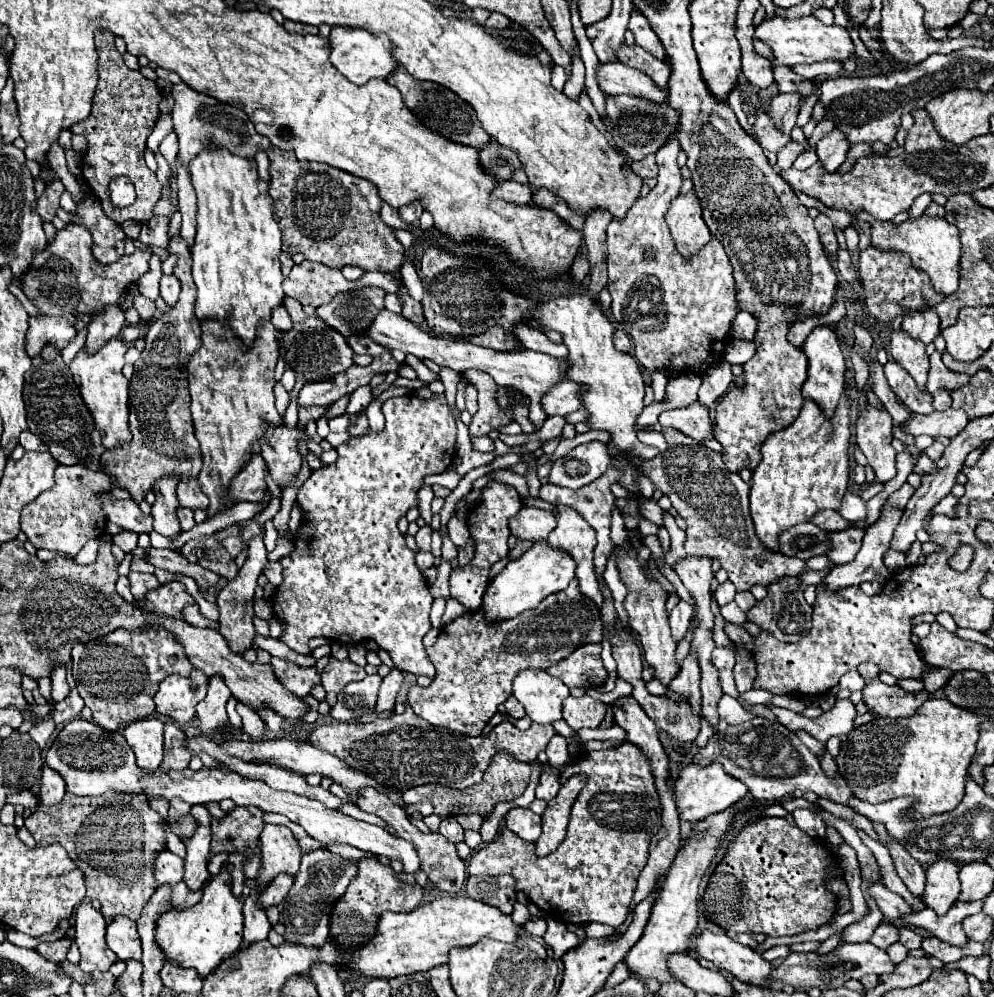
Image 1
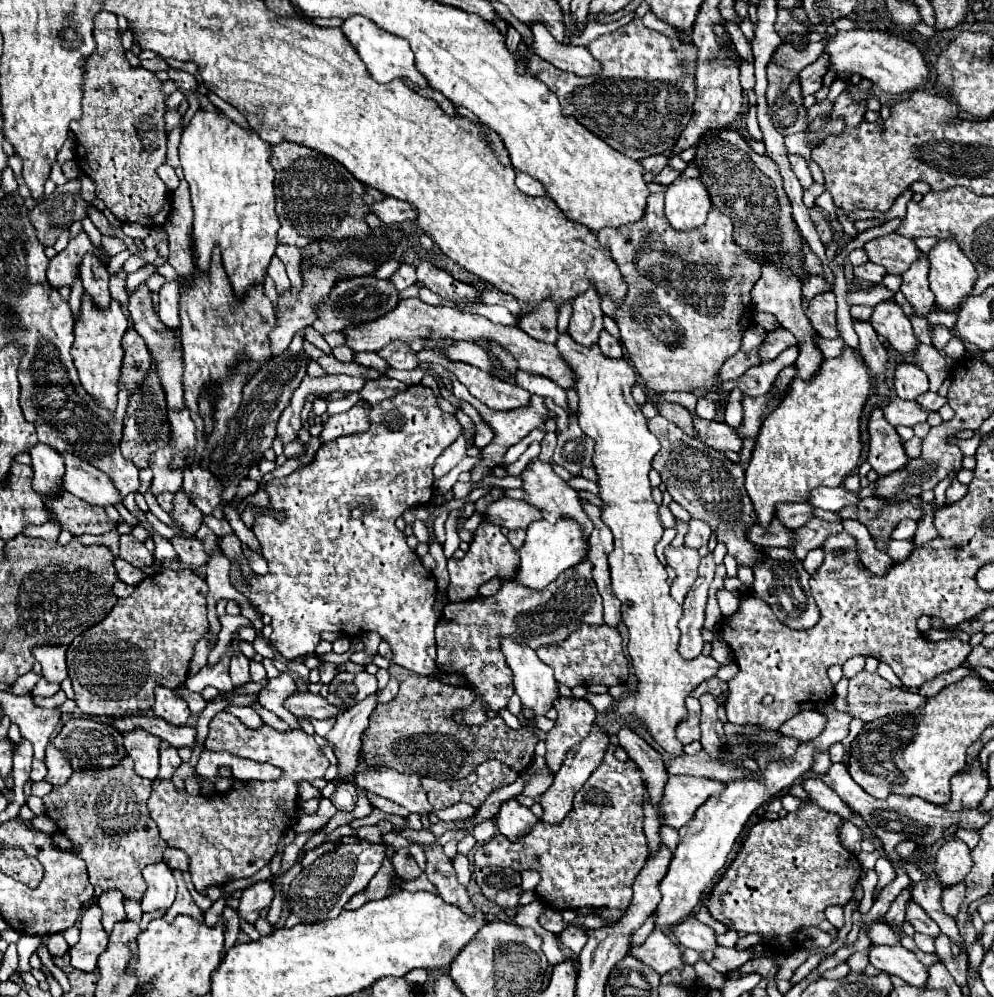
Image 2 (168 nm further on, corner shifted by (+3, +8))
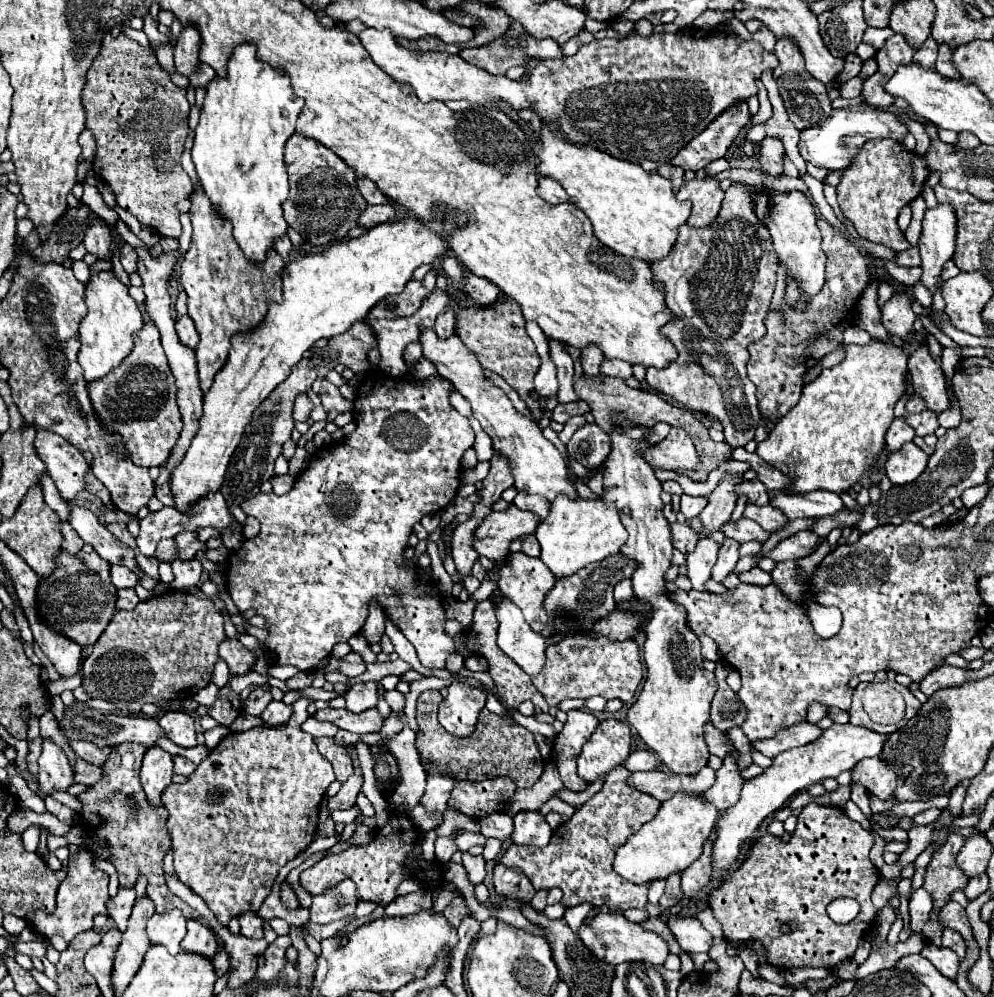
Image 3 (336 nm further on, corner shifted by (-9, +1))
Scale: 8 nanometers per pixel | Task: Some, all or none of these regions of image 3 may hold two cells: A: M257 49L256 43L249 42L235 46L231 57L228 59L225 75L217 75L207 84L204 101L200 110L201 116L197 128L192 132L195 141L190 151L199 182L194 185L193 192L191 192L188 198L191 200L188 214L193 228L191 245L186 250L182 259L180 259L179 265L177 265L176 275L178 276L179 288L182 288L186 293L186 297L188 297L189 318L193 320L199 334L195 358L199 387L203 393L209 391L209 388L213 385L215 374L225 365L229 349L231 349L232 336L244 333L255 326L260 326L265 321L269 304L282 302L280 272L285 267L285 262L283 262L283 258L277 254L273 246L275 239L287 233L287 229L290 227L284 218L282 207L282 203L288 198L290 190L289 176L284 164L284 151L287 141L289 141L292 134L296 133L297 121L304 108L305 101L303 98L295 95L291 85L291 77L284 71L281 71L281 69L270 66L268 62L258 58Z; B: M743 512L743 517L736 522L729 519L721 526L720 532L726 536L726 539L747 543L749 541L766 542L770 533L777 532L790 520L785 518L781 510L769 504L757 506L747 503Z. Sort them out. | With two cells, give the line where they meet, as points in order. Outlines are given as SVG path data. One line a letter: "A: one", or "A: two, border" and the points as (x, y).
A: two, border (199, 182), (216, 210), (230, 222), (232, 236), (249, 260), (262, 261), (272, 248)
B: two, border (743, 517), (756, 521), (769, 533)

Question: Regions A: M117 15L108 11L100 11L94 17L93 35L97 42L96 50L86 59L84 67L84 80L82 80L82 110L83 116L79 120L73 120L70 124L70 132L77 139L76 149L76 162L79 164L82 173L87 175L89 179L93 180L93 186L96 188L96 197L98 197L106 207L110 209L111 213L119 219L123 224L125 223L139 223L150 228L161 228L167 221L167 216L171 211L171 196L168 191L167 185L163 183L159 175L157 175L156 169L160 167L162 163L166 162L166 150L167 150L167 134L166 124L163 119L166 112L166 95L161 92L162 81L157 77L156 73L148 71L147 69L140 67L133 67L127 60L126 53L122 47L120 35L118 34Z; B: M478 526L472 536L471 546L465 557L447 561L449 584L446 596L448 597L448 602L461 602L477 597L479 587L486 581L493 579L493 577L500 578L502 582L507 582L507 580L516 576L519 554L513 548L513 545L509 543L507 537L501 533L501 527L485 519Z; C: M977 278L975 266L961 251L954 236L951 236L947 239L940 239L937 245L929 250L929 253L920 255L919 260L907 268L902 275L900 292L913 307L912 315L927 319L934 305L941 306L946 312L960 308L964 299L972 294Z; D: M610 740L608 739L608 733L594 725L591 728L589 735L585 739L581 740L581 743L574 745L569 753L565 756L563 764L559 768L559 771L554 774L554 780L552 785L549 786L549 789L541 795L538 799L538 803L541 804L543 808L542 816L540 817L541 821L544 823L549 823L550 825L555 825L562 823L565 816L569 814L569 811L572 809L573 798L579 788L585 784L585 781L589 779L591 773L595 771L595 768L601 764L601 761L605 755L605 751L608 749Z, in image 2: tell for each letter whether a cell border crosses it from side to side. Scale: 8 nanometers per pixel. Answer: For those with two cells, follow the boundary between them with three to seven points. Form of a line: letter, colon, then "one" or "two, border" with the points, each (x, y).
A: one
B: one
C: two, border (926, 254), (928, 287), (933, 294), (933, 301), (936, 304)
D: one

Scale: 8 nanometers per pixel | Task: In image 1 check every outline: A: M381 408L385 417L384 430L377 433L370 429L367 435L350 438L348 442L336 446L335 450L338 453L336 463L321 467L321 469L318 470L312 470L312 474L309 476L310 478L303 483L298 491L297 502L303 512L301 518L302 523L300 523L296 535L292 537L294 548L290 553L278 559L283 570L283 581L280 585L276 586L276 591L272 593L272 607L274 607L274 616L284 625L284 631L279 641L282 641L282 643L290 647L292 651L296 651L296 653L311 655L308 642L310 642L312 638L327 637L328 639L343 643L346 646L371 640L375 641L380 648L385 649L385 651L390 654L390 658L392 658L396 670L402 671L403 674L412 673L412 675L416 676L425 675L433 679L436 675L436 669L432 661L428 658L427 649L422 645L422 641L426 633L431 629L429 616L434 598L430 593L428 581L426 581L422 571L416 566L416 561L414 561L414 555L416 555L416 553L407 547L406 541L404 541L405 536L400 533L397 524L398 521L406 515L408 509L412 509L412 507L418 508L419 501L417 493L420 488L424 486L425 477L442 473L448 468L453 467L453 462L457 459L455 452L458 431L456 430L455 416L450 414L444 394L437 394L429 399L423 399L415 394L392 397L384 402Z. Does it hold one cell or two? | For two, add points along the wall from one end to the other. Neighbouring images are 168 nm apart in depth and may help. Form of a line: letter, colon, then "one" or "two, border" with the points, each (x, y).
A: one

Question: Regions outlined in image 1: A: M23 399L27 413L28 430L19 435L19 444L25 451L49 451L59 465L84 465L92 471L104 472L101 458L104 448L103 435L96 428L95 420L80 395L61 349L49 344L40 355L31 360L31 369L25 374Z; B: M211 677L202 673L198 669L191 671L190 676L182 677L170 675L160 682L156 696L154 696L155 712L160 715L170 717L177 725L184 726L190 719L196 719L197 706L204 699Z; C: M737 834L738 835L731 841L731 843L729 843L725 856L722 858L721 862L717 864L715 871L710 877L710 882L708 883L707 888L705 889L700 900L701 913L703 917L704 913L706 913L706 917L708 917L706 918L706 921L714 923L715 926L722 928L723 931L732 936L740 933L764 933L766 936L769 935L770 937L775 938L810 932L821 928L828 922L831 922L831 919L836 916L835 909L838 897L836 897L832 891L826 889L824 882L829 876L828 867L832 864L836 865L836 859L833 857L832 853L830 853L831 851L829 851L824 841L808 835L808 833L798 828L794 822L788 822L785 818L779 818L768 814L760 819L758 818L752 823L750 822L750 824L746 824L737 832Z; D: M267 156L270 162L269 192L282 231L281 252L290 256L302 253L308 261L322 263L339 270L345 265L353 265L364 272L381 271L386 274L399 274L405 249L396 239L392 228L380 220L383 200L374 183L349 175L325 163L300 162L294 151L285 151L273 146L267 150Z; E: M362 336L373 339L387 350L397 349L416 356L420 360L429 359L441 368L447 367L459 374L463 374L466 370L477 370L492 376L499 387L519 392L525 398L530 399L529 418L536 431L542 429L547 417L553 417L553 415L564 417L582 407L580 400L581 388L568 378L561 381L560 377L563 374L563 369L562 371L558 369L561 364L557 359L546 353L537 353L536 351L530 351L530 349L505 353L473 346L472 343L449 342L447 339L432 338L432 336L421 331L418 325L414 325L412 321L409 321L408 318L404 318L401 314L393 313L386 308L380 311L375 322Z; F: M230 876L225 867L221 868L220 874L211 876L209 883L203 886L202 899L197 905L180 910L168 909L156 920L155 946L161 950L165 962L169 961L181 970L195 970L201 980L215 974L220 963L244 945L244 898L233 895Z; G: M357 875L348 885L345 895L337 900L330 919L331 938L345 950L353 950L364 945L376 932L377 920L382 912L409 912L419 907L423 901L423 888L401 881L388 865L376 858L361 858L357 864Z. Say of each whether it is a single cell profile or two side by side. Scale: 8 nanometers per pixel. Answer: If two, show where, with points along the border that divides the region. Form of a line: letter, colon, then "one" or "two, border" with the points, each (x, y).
A: two, border (28, 430), (47, 446), (47, 450)
B: one
C: one
D: one
E: two, border (561, 381), (557, 381), (549, 387), (539, 399), (541, 409), (547, 416)
F: one
G: one

